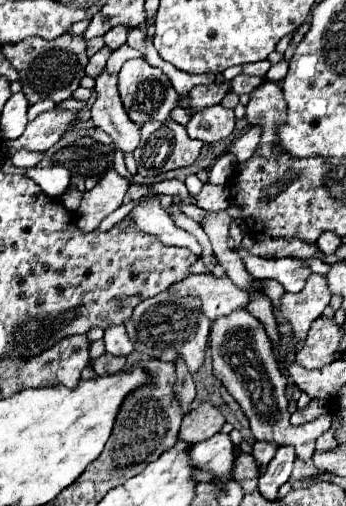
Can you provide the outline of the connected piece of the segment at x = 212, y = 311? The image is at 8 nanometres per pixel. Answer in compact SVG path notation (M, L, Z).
M190 274L188 278L172 284L170 294L192 294L200 298L200 308L210 320L230 314L238 308L246 308L250 292L240 290L232 284L230 278L216 278L208 274Z

